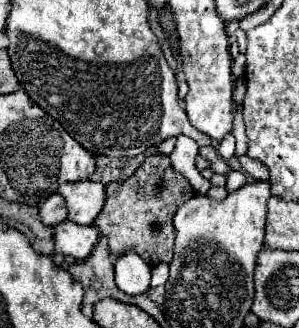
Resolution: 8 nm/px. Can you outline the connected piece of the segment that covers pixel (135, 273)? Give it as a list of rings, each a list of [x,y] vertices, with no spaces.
[[[134,251],[120,255],[114,263],[116,287],[128,295],[142,295],[150,289],[150,265]]]

